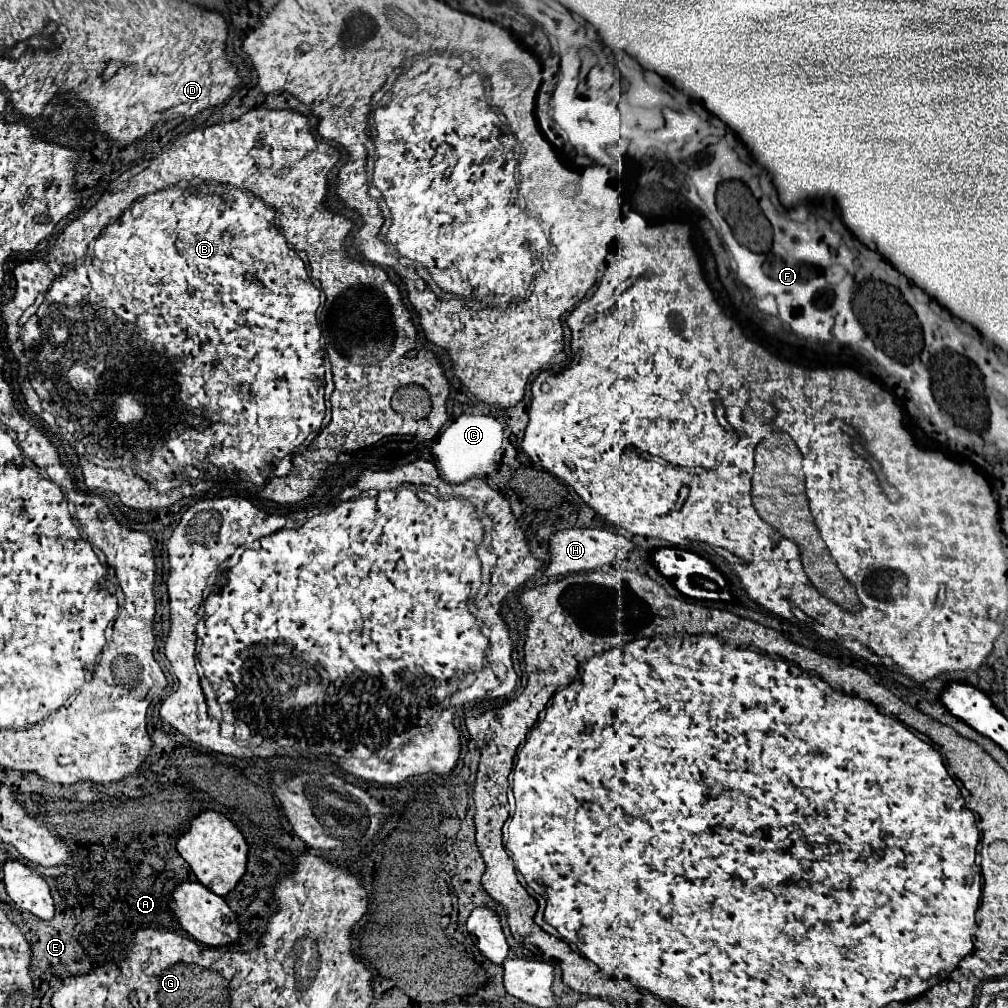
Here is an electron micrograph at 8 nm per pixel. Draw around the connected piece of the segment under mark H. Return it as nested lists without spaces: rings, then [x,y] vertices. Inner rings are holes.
[[[564,529],[556,531],[548,539],[548,549],[550,549],[550,559],[546,565],[544,575],[548,577],[558,577],[558,575],[568,575],[568,573],[580,573],[580,571],[590,571],[602,565],[608,565],[616,559],[620,553],[632,551],[632,543],[612,531],[606,529]]]

